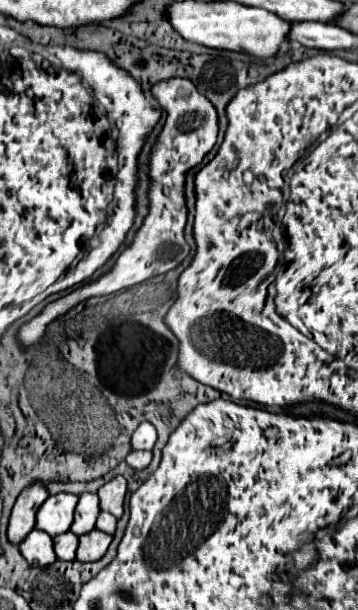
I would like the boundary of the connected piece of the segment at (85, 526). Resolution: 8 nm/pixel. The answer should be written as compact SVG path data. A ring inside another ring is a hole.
M82 494L80 502L76 506L76 516L74 516L74 522L70 526L70 532L74 532L76 536L82 536L88 530L94 530L98 514L100 514L98 496L96 494Z

